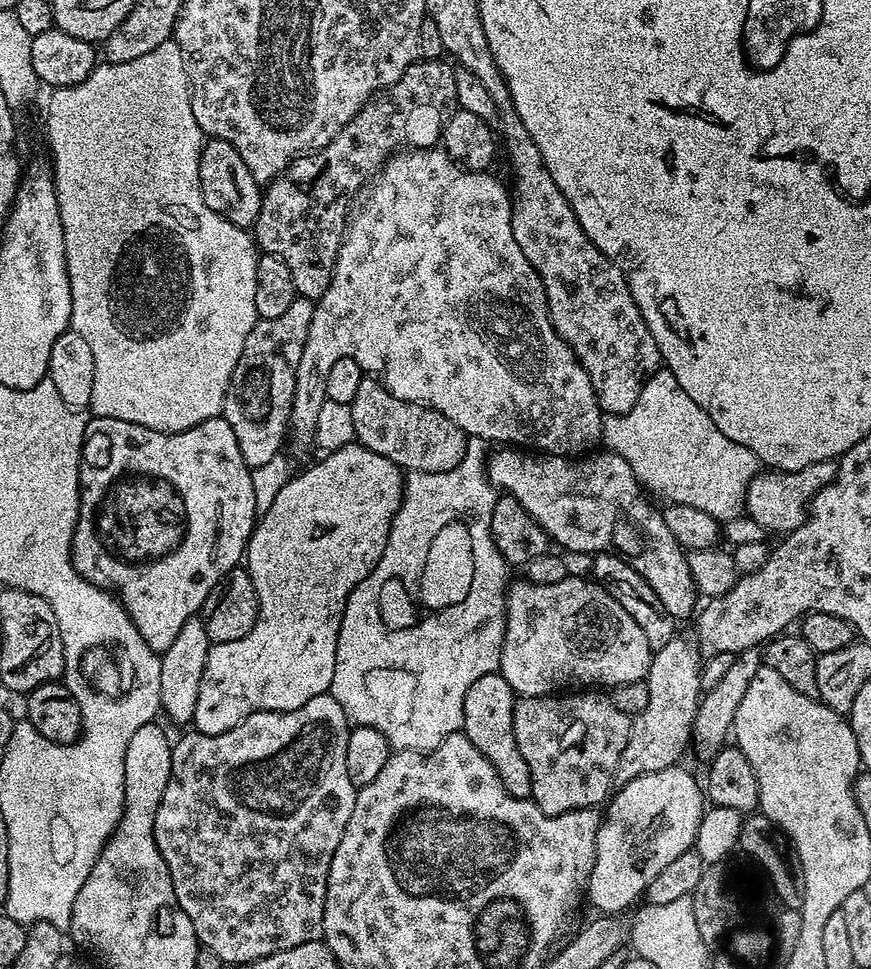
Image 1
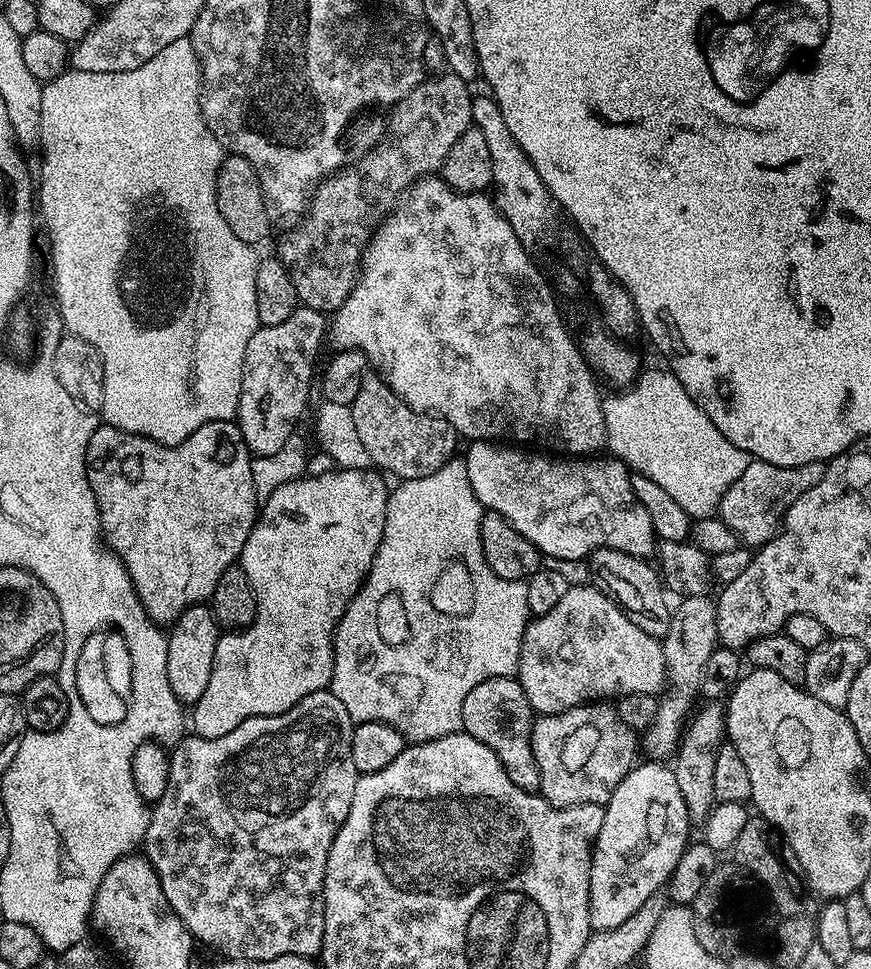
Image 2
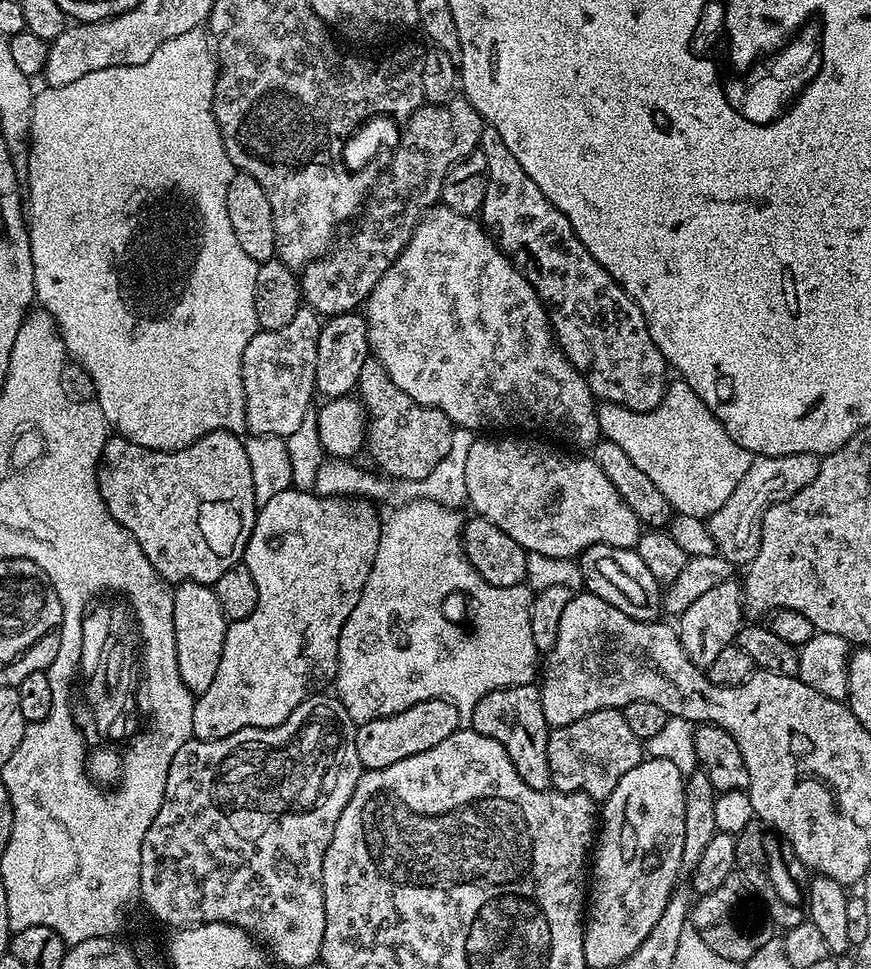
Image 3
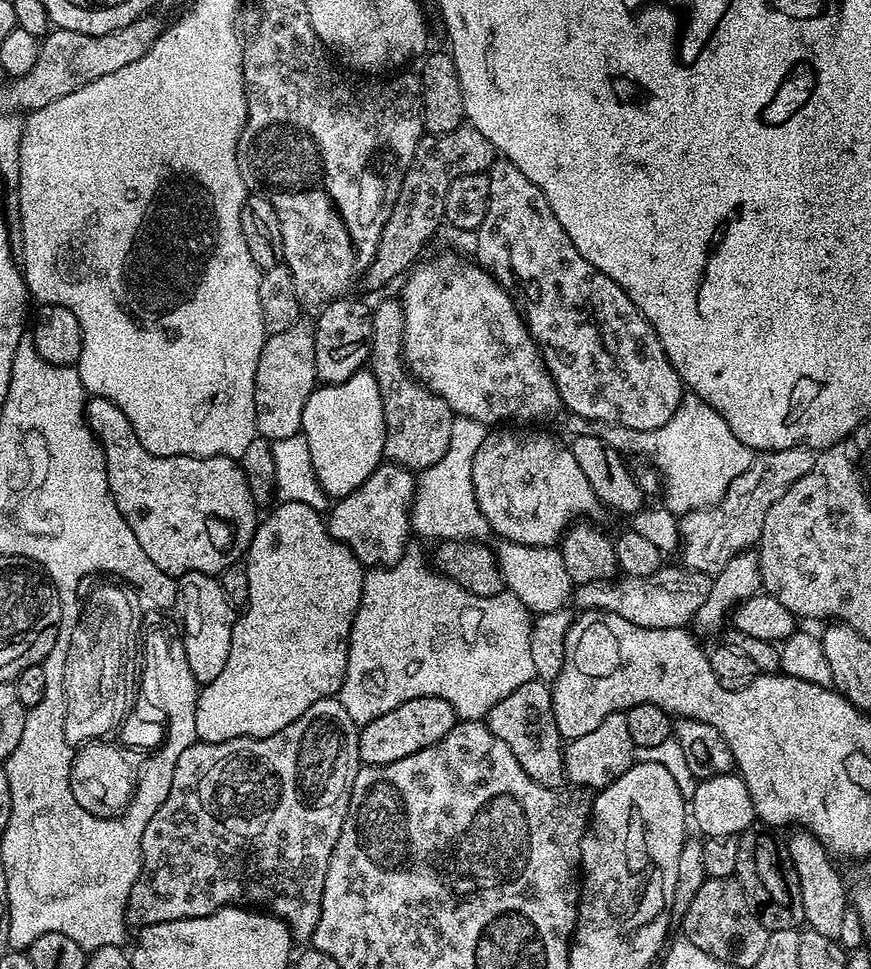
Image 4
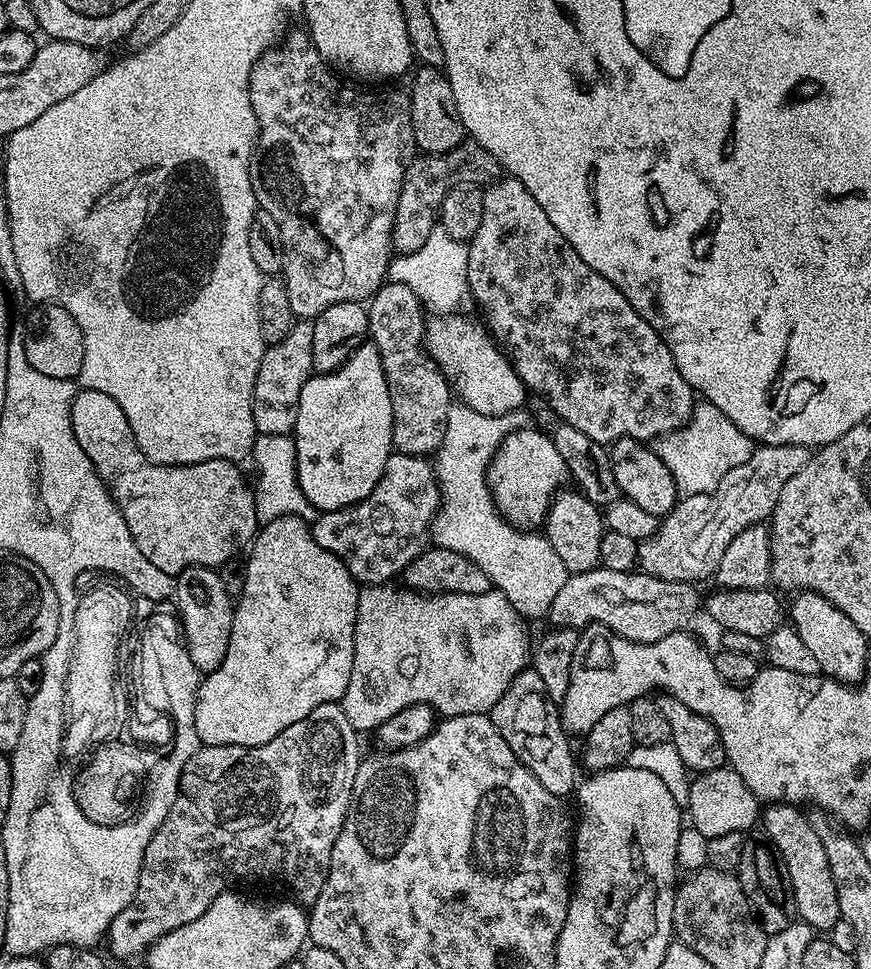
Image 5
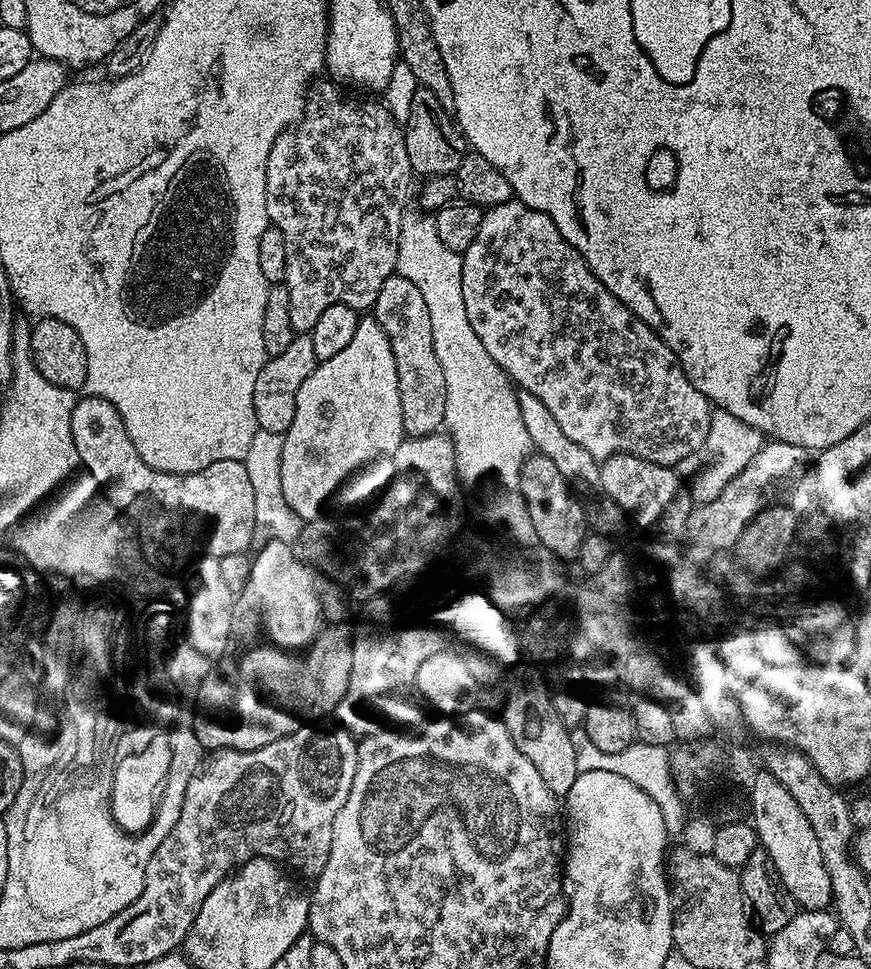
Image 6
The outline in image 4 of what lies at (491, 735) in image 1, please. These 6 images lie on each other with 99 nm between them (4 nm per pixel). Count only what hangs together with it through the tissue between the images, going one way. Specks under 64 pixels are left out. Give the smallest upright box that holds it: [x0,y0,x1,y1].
[486,678,565,790]

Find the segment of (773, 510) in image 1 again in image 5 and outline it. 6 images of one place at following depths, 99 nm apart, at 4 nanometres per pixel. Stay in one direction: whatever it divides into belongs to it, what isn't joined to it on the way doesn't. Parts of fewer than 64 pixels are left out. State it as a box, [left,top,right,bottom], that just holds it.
[639,444,809,584]

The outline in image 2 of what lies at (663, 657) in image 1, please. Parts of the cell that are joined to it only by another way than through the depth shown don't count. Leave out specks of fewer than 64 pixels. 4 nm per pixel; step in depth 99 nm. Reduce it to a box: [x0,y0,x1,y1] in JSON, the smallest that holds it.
[642,595,718,762]

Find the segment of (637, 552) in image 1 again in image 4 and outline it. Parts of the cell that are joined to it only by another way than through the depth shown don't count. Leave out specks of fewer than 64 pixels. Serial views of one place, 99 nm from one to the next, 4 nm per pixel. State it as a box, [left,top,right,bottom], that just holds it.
[474,426,602,546]

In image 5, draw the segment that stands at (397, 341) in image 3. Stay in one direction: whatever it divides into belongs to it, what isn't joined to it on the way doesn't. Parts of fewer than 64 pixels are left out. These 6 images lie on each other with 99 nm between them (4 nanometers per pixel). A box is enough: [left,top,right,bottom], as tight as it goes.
[424,314,526,416]

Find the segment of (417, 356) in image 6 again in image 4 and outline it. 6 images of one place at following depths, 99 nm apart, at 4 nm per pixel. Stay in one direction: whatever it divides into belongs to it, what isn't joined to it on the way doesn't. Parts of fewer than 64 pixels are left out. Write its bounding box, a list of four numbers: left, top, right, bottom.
[370,299,454,470]

